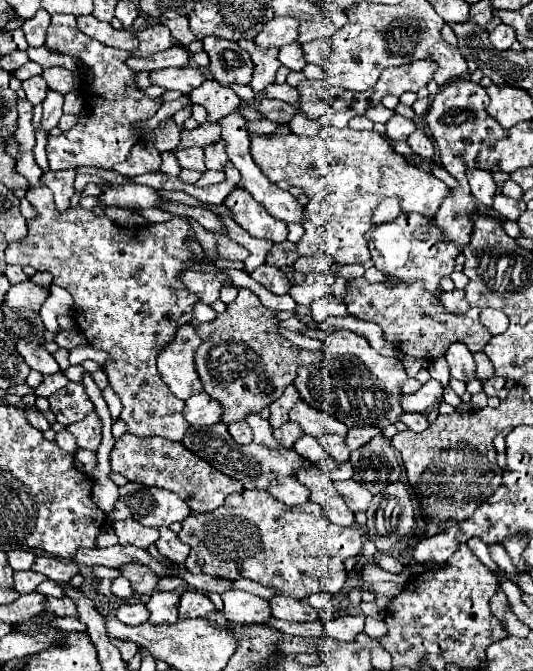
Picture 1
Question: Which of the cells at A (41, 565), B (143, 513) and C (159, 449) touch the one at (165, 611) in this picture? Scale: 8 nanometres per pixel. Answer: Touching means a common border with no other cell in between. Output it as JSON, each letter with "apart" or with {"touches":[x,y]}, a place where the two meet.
{"A":"apart","B":"apart","C":"apart"}

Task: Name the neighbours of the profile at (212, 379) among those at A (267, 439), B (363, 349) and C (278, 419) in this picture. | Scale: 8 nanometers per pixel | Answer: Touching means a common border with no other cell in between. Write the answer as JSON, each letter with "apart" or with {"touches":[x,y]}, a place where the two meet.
{"A":{"touches":[250,412]},"B":{"touches":[307,364]},"C":{"touches":[280,395]}}

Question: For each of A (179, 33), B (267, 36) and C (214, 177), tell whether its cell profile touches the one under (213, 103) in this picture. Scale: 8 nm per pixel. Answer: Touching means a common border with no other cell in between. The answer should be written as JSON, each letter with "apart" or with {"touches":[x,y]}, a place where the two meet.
{"A":"apart","B":"apart","C":"apart"}

